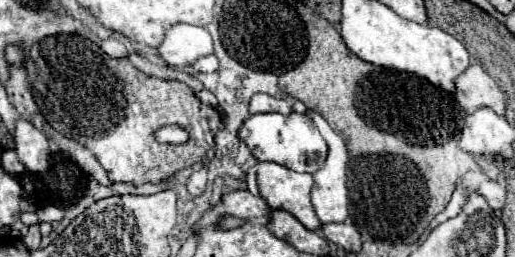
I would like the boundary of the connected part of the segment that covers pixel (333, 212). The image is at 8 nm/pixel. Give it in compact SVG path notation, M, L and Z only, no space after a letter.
M307 110L307 116L315 122L315 126L319 128L321 136L327 140L329 146L329 154L327 154L327 162L325 166L313 174L315 178L315 186L311 192L311 200L313 200L313 208L315 214L319 216L319 220L323 224L329 222L343 222L349 216L349 194L347 194L347 174L345 174L345 166L347 166L347 148L345 148L345 140L331 130L331 126L323 120L323 116L319 116L315 110Z

